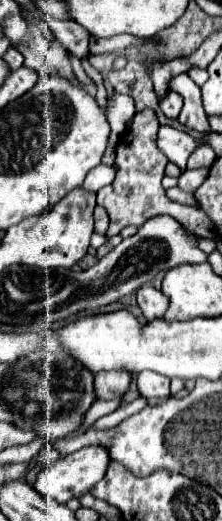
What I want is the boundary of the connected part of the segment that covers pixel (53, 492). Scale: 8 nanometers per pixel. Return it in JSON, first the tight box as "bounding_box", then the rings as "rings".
{"bounding_box":[33,446,111,504],"rings":[[[89,446],[89,448],[85,448],[85,450],[73,452],[71,456],[65,456],[65,458],[61,458],[61,460],[57,460],[57,462],[51,464],[49,468],[45,466],[45,468],[37,474],[37,478],[35,478],[35,482],[33,482],[33,488],[35,488],[43,498],[51,496],[51,498],[57,500],[59,504],[65,504],[65,502],[69,502],[71,498],[83,496],[93,484],[97,484],[97,482],[105,476],[105,470],[107,470],[109,462],[111,462],[111,460],[109,460],[107,450],[101,450],[99,446]]]}

